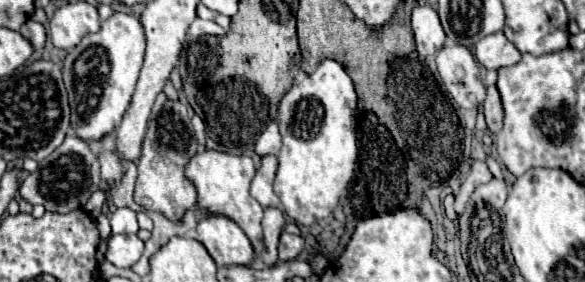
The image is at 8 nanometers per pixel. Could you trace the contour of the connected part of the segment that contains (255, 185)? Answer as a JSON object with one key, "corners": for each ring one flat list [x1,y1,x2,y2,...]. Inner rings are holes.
{"corners":[[264,156,262,164,260,164,260,168,258,168,258,172,252,180,252,190,250,192,262,204,262,208,268,208,268,206,280,208,280,200,272,190,276,168,278,168,276,156]]}

